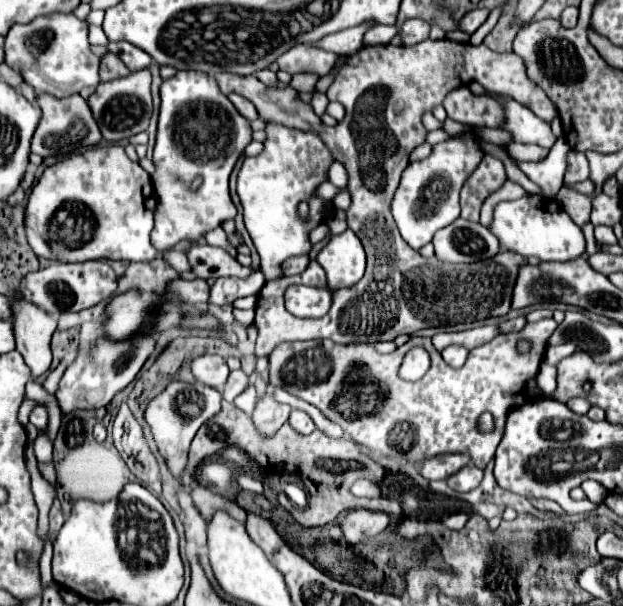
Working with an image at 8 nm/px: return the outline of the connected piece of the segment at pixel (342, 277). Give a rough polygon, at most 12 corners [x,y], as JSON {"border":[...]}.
{"border":[[353,230],[331,236],[317,262],[331,290],[357,284],[365,250]]}

